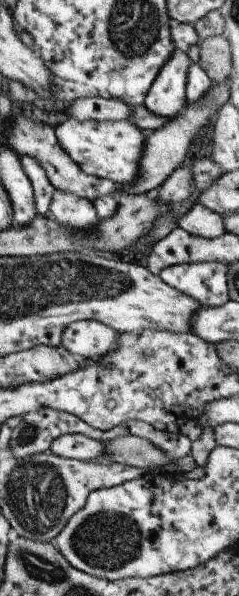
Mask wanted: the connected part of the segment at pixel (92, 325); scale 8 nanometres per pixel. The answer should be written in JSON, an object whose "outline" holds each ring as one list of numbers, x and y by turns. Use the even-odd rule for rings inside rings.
{"outline":[[79,320,70,323,62,333,63,346,70,354,85,360,101,361,102,357,117,347,118,331,95,320]]}

